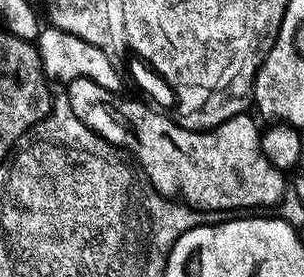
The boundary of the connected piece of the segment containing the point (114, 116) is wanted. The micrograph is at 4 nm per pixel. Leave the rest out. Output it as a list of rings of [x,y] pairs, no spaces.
[[[74,79],[67,82],[66,96],[70,103],[70,111],[90,127],[102,139],[111,145],[119,147],[130,154],[131,160],[138,163],[141,174],[157,189],[163,197],[171,197],[192,209],[201,211],[264,211],[267,205],[279,206],[284,200],[286,186],[285,174],[275,169],[262,155],[260,146],[261,126],[256,126],[255,116],[247,117],[247,112],[241,112],[230,119],[221,120],[211,127],[201,131],[184,129],[177,125],[171,117],[143,100],[131,101],[130,98],[112,93],[106,87],[98,87],[94,79]]]

